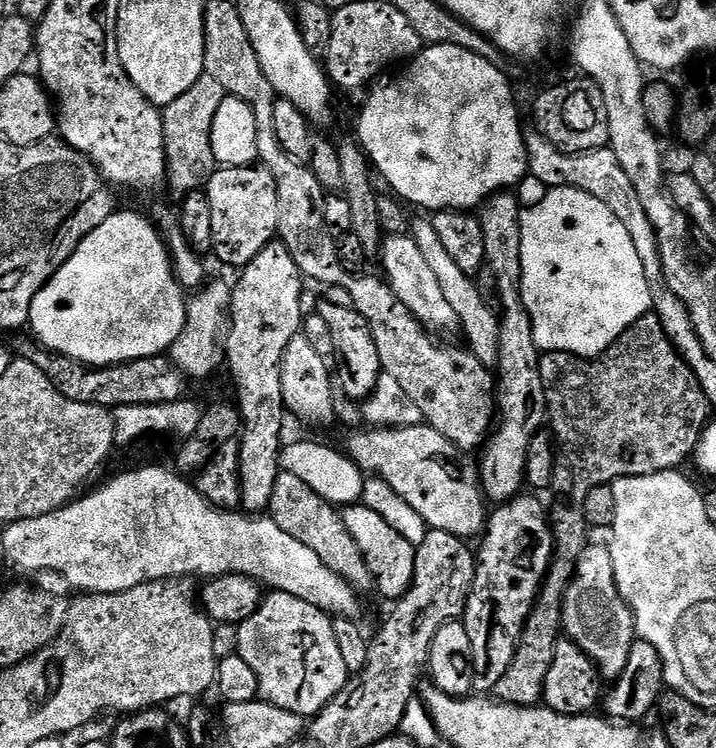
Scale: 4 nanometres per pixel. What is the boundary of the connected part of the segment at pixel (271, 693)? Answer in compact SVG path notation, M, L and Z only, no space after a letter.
M272 590L261 599L256 613L237 627L237 653L257 675L259 695L266 703L305 718L322 711L350 679L346 662L342 662L342 654L338 651L329 613L318 606L310 606L310 602L302 602L302 598L294 598L294 594Z

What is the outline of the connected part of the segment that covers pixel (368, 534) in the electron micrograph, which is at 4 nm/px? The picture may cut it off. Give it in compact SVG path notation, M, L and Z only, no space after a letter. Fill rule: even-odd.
M357 502L345 507L342 512L346 530L350 530L350 538L358 542L358 550L362 550L362 558L366 562L368 572L374 577L374 588L377 588L388 602L395 602L406 594L414 574L414 558L416 544L408 541L402 533L384 516L368 509L364 503Z

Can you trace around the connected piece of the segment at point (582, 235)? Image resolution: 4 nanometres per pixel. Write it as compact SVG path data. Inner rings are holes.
M552 186L547 189L545 197L533 208L525 208L520 214L520 233L522 234L522 246L520 247L520 296L524 299L524 309L528 311L528 317L532 323L532 337L537 349L545 352L569 352L572 356L600 356L616 339L630 327L638 318L649 315L652 307L652 286L644 277L644 267L638 258L638 250L630 238L630 230L606 206L606 202L598 202L594 194L584 192L580 188L567 186Z

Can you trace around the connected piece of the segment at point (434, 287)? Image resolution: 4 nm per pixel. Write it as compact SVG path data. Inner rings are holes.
M385 235L382 245L382 261L387 283L391 284L394 294L404 303L406 310L414 314L414 318L423 328L433 334L448 332L457 327L456 314L438 284L438 278L430 270L425 256L418 250L418 246L411 235Z

